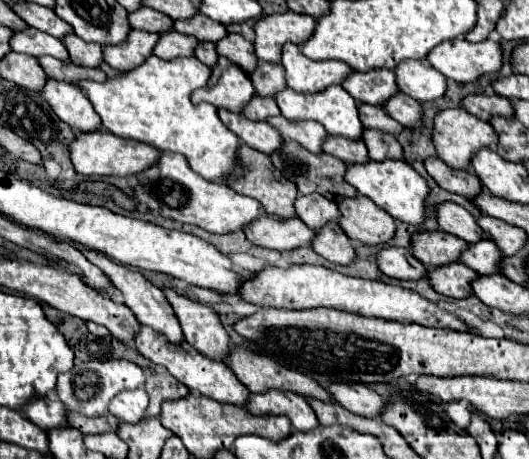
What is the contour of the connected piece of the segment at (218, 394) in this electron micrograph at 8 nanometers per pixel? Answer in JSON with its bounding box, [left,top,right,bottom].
[136,327,250,407]

